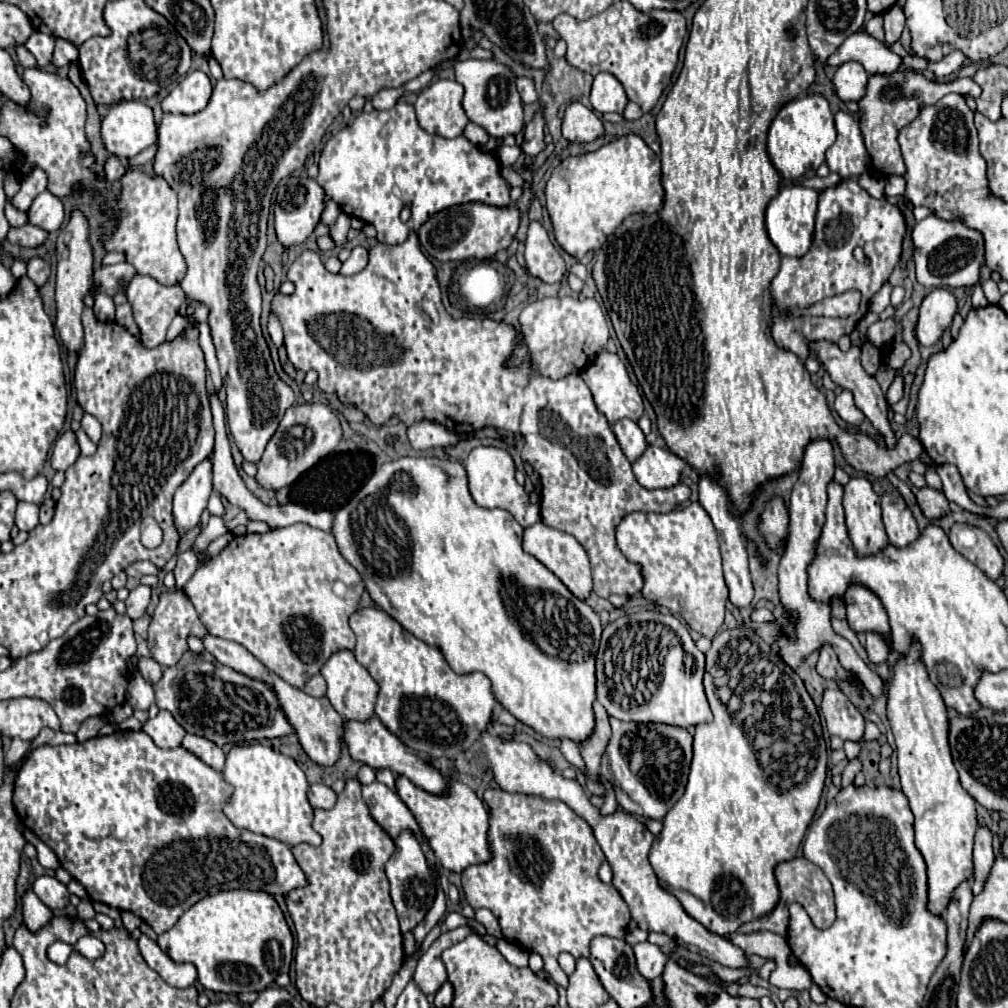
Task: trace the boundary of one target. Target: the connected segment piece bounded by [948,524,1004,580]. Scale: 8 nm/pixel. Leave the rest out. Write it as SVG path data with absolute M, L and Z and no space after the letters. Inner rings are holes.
M954 524L948 532L952 546L964 556L968 558L972 564L976 564L988 578L996 580L1002 576L1002 568L1004 568L1004 560L996 548L996 544L988 538L988 534L976 526L968 526L968 524ZM962 530L970 530L976 534L976 544L974 546L964 546L958 540L958 534Z

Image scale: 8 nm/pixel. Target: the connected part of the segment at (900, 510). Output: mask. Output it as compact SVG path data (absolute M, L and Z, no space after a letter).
M898 490L882 494L882 520L888 540L894 546L906 546L914 542L920 534L918 524Z

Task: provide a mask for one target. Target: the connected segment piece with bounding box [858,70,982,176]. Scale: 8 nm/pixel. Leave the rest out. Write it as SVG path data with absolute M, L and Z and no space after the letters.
M904 70L904 72L892 72L892 74L872 74L868 78L866 94L858 102L858 114L860 114L860 128L866 138L866 148L872 160L872 170L880 176L902 176L906 172L900 144L898 144L898 132L900 128L908 126L920 112L922 106L932 106L942 96L956 92L956 94L970 94L974 98L980 96L982 88L972 78L958 78L950 84L940 84L930 78L926 78L920 72Z

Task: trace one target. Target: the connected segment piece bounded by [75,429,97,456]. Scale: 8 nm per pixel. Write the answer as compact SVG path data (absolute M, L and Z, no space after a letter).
M80 429L75 432L77 441L80 447L80 451L83 455L91 456L95 453L97 446L86 435L86 433Z

